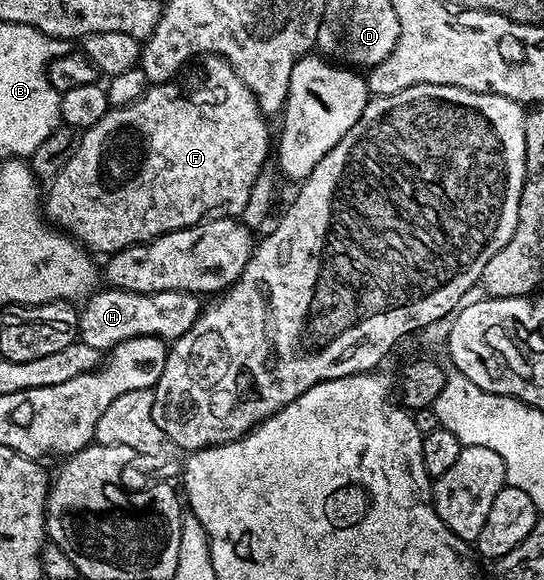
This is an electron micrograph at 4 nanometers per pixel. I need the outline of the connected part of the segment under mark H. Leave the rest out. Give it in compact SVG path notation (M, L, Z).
M100 288L90 294L79 307L78 338L101 352L110 351L118 344L138 336L175 340L193 326L201 309L201 299L195 294L186 293L185 290L143 294L115 288Z

